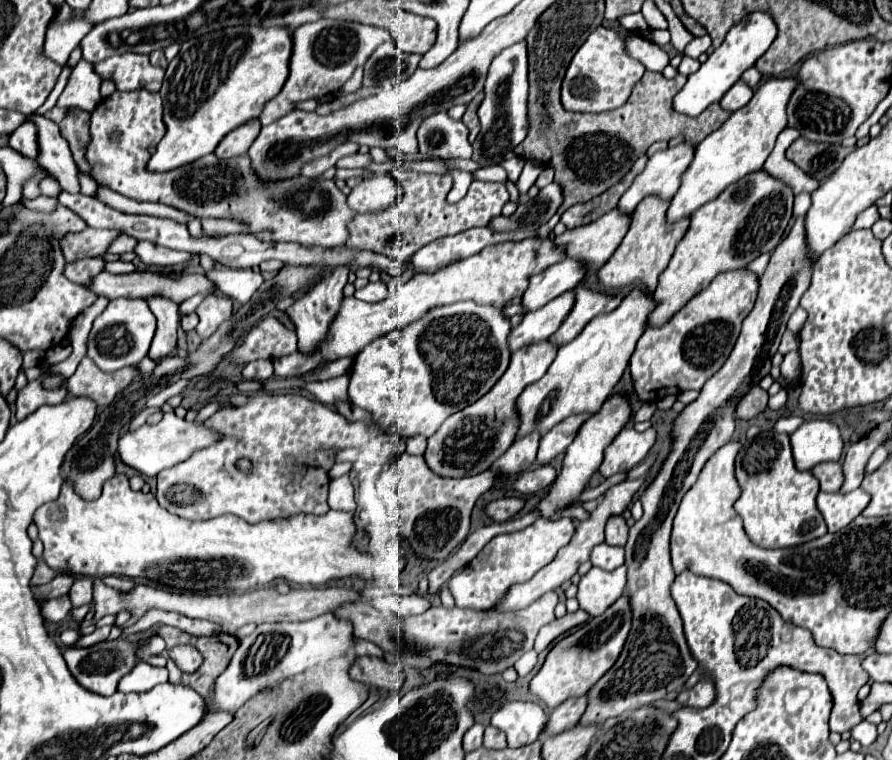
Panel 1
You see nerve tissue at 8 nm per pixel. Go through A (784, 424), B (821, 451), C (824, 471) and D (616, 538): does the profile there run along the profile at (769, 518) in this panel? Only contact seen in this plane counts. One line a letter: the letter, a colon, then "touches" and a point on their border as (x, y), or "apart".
A: touches (779, 432)
B: touches (793, 457)
C: touches (816, 478)
D: apart

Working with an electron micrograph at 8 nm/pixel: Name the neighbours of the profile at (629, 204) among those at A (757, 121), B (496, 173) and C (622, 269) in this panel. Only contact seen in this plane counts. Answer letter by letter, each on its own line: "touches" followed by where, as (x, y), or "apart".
A: touches (681, 174)
B: apart
C: touches (646, 198)

